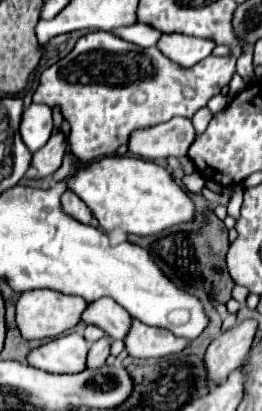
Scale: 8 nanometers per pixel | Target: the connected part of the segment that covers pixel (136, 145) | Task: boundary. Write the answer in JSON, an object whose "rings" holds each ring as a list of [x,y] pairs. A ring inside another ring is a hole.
{"rings":[[[173,118],[165,124],[157,124],[147,130],[137,130],[131,134],[129,152],[135,156],[157,160],[169,156],[187,156],[189,146],[195,140],[195,128],[191,118]]]}

